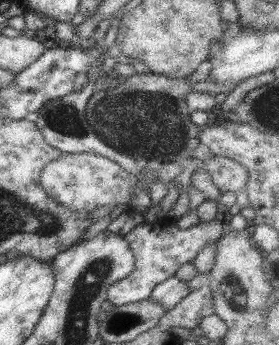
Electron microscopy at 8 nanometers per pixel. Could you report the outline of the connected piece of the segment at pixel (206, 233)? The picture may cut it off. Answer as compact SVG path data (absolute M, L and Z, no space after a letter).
M220 219L207 222L199 220L197 224L186 229L179 229L176 225L162 225L160 228L150 223L130 224L124 230L123 241L134 257L134 266L129 275L108 287L106 300L112 306L122 306L149 298L149 294L158 283L173 277L181 265L192 262L200 249L218 241L223 235L220 225Z

